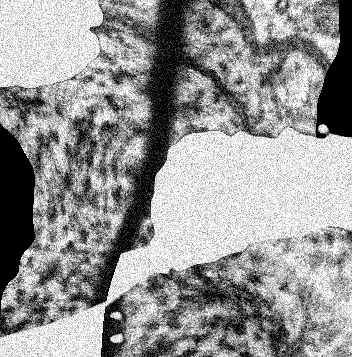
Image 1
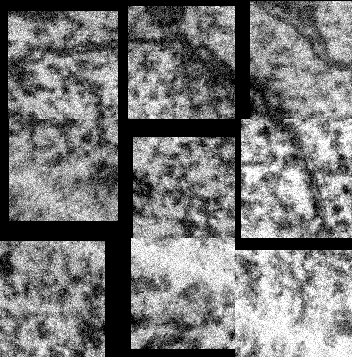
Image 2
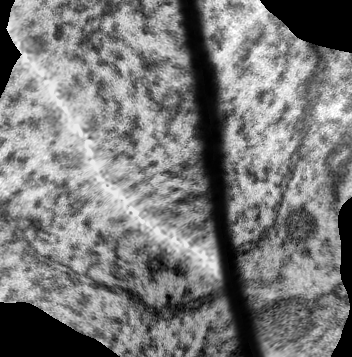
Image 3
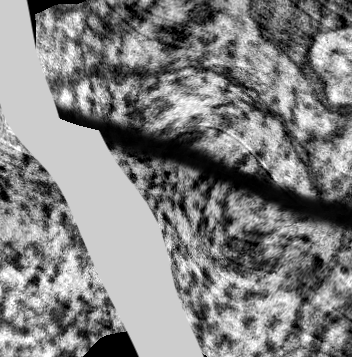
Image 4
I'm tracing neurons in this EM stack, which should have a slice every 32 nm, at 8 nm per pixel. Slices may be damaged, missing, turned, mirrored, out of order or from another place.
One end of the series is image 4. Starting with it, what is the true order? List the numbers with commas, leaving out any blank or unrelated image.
4, 1, 3, 2

